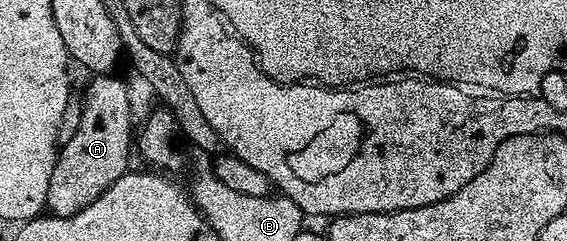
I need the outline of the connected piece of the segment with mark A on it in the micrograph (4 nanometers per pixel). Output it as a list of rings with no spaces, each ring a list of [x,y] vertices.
[[[97,75],[83,96],[79,127],[72,139],[60,146],[57,161],[51,171],[51,183],[45,200],[48,212],[55,217],[66,217],[83,211],[107,187],[123,174],[130,172],[129,148],[135,145],[133,109],[129,106],[129,89],[117,75]]]

